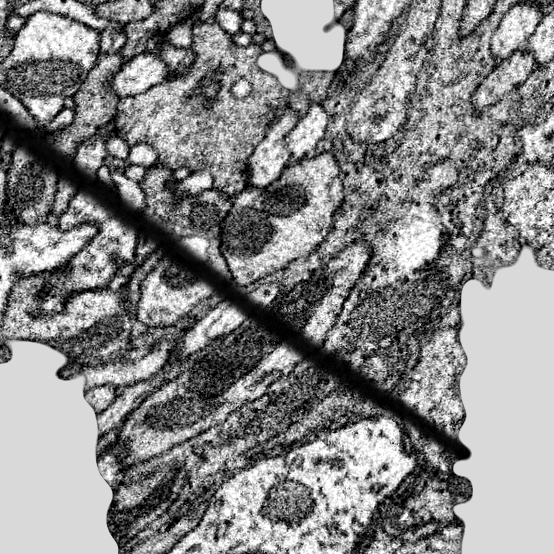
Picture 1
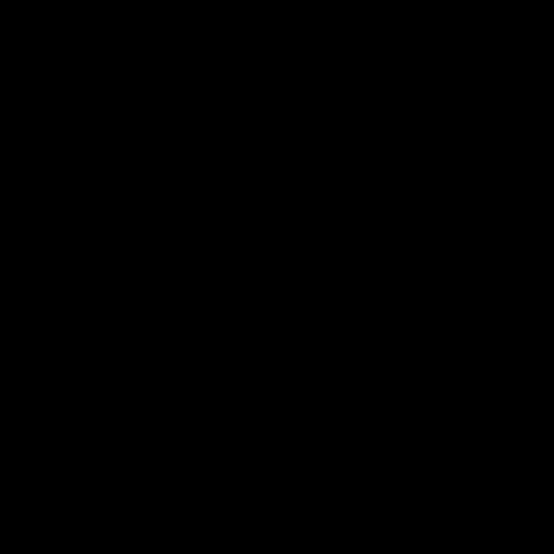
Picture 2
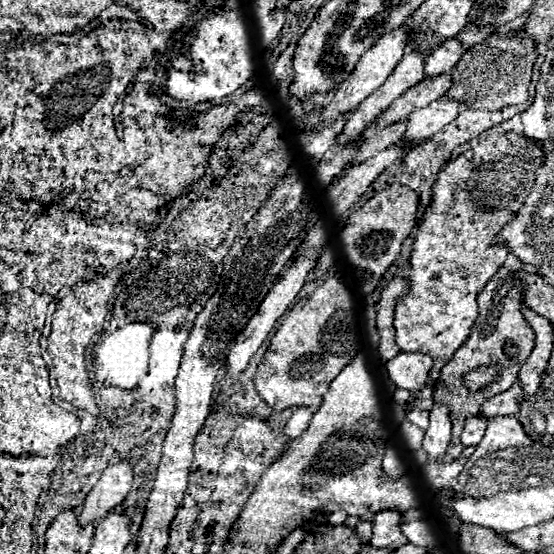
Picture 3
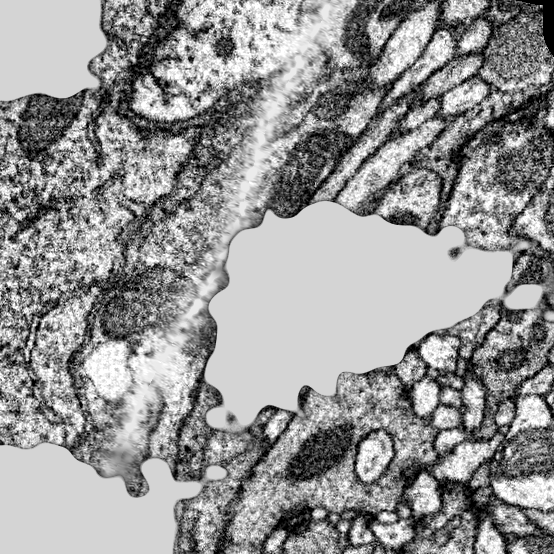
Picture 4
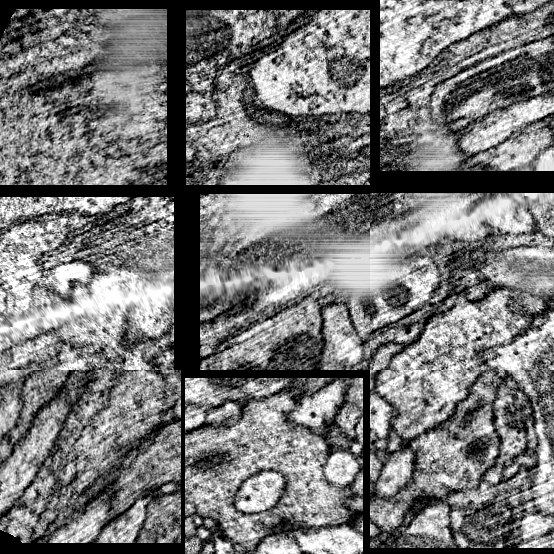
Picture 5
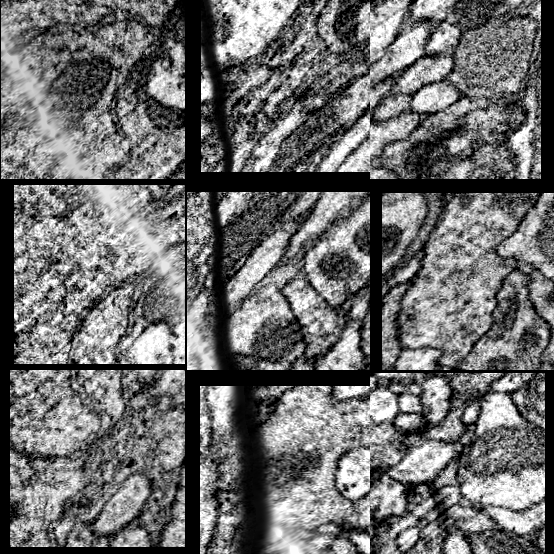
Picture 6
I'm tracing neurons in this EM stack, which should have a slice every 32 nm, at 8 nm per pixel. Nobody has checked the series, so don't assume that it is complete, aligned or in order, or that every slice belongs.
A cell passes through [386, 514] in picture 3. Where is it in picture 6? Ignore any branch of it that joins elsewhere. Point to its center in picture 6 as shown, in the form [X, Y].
[343, 549]

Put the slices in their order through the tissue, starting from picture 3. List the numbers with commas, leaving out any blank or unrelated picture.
3, 4, 6, 5, 1

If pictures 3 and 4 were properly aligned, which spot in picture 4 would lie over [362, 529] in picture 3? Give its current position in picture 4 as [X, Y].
[339, 529]

